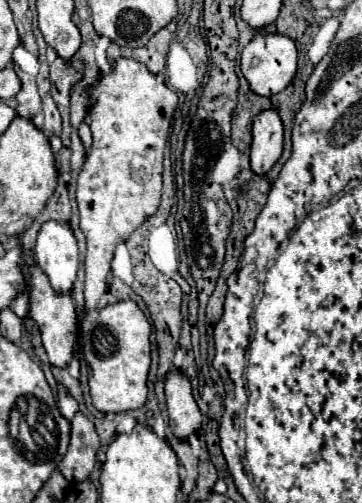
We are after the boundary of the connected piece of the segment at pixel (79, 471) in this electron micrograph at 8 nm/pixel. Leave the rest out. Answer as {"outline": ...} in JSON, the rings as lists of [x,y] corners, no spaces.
{"outline":[[[76,413],[72,419],[70,445],[68,445],[68,453],[64,455],[62,475],[70,483],[86,479],[96,463],[98,447],[100,447],[100,439],[98,433],[94,431],[94,425],[82,413]]]}

